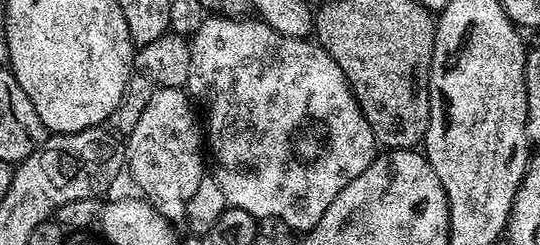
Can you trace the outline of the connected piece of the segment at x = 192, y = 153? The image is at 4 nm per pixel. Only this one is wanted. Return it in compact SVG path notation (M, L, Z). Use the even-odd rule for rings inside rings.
M157 87L152 91L152 95L149 97L148 101L145 103L137 121L133 122L131 126L131 131L127 138L128 142L128 153L126 152L126 167L129 171L130 175L135 183L135 185L141 190L139 191L145 198L152 199L154 205L160 212L165 215L170 215L172 213L178 212L178 214L185 208L186 203L189 198L196 193L197 186L200 185L200 181L202 178L205 178L206 171L204 171L204 133L202 130L201 122L198 121L190 107L190 103L192 104L191 98L189 94L183 89L179 87Z

